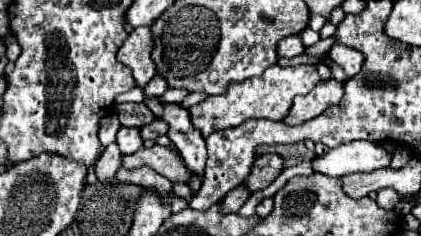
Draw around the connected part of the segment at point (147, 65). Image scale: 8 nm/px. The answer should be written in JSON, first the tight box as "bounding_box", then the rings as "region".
{"bounding_box":[116,27,154,87],"region":[[[138,27],[116,53],[116,59],[132,69],[136,87],[144,87],[154,77],[154,61],[150,59],[152,47],[154,41],[150,39],[150,27]]]}

